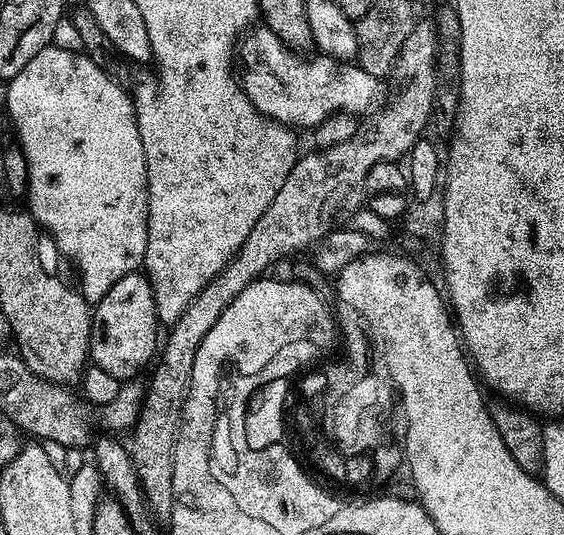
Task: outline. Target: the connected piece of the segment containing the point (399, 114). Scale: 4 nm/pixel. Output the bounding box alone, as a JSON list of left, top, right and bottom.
[128,19,438,518]

